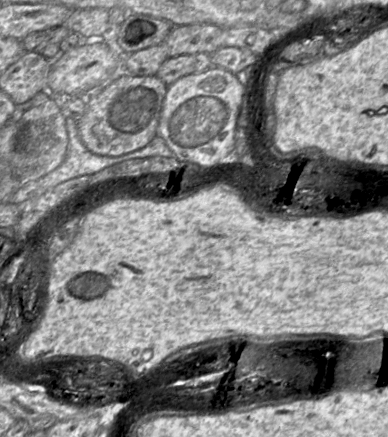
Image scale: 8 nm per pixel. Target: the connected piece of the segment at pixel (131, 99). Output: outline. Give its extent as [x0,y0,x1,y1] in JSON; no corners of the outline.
[77,74,168,156]

